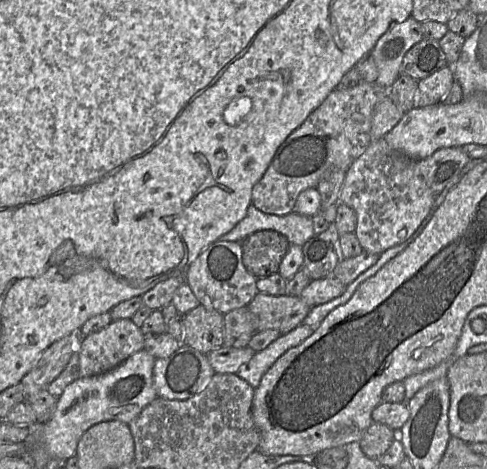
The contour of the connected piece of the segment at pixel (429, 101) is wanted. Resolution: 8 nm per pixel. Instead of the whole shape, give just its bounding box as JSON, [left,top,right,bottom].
[414,67,455,107]

